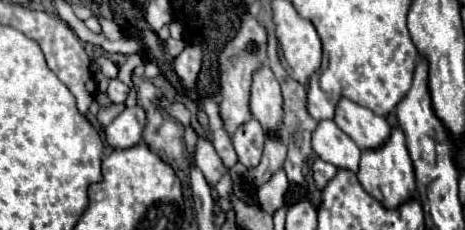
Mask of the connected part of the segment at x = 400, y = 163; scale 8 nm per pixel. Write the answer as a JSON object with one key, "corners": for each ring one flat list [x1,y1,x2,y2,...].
{"corners":[[394,127,390,131,390,137,386,139,386,143,382,147,362,151,358,181,374,199,378,199,384,207,390,207,390,209,396,209,400,203,404,203,406,199,416,195,416,191,414,191,416,189,414,167,412,167,412,159,410,159,410,153,406,149,404,133,400,127]]}

